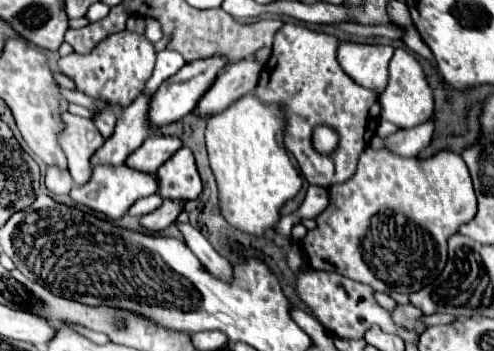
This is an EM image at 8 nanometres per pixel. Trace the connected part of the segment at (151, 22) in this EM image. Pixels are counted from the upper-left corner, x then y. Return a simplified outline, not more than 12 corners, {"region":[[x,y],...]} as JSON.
{"region":[[145,18],[145,35],[151,43],[163,37],[161,25]]}

